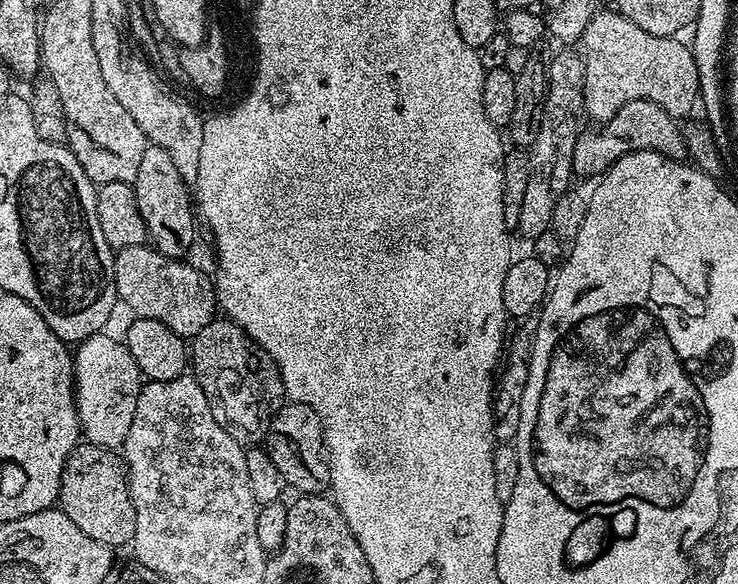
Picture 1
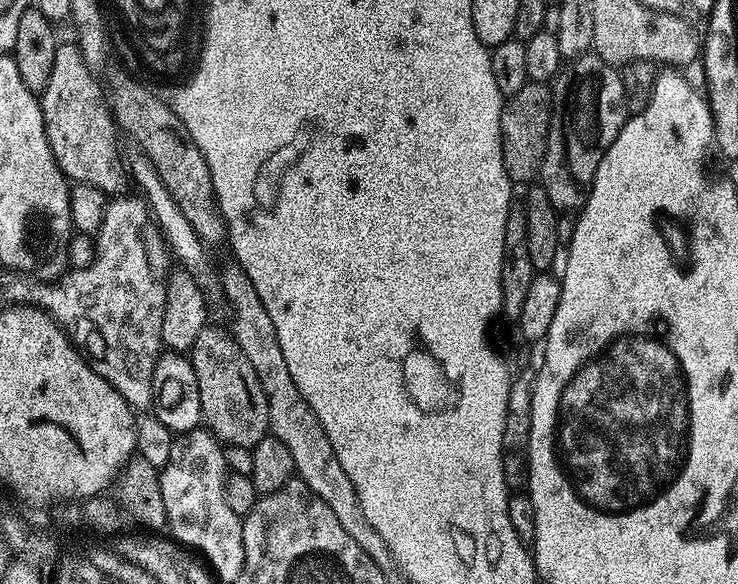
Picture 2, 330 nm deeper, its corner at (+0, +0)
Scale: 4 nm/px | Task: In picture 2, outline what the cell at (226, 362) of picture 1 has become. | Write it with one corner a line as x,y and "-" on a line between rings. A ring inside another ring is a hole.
220,326
204,328
202,334
198,334
198,342
194,342
190,353
194,374
198,378
202,420
207,431
221,445
233,444
251,449
263,436
269,435
268,403
266,394
262,394
258,374
254,374
254,366
250,366
250,358
242,354
233,337
225,332

